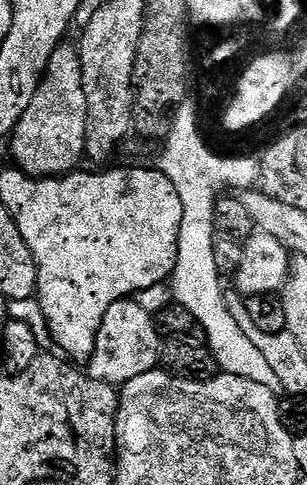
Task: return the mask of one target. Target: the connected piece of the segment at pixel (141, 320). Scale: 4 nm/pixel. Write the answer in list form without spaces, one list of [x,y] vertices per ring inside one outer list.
[[[136,300],[111,304],[107,316],[103,316],[95,352],[87,360],[89,377],[100,382],[124,384],[135,380],[135,376],[143,376],[143,372],[158,369],[163,358],[161,338],[163,334],[154,315],[145,311]]]

